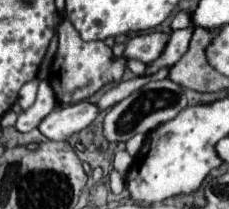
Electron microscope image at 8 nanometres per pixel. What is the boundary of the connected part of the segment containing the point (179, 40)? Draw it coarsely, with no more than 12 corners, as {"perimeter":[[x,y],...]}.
{"perimeter":[[194,27],[172,31],[162,55],[142,75],[172,67],[188,49]]}

